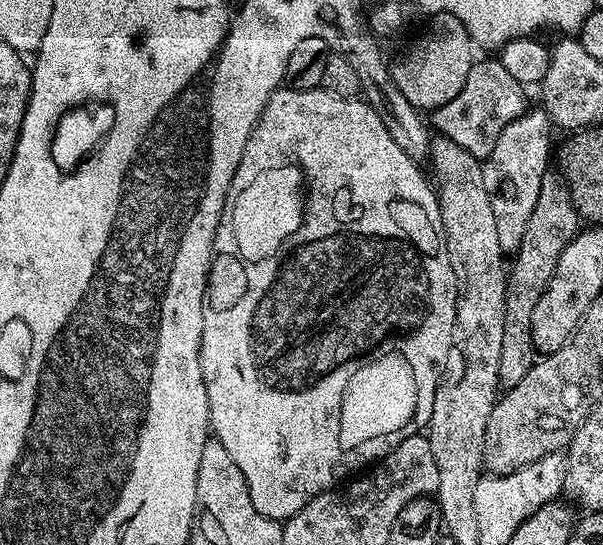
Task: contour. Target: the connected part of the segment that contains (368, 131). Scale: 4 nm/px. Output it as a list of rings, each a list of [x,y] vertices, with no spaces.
[[[280,88],[265,106],[265,112],[259,118],[259,123],[251,130],[249,140],[245,144],[245,152],[241,156],[241,164],[237,164],[237,172],[231,181],[231,187],[227,193],[227,208],[219,221],[219,227],[215,233],[215,249],[211,259],[211,273],[207,276],[207,296],[203,300],[203,336],[201,338],[201,372],[205,380],[205,392],[209,396],[209,412],[211,413],[211,428],[214,437],[223,445],[225,452],[233,456],[233,464],[241,468],[241,472],[247,481],[249,496],[253,500],[253,508],[261,512],[261,516],[276,520],[286,520],[301,512],[309,500],[313,500],[318,494],[325,490],[330,490],[336,485],[335,481],[339,478],[339,470],[343,474],[351,474],[354,470],[359,470],[362,466],[370,467],[386,458],[401,440],[405,440],[411,434],[418,434],[431,421],[431,413],[435,404],[435,392],[441,385],[439,374],[430,366],[430,362],[435,362],[438,358],[447,358],[451,354],[451,346],[456,345],[457,331],[455,329],[455,306],[459,303],[459,288],[455,285],[455,273],[451,263],[451,252],[447,248],[447,233],[443,230],[443,209],[439,207],[438,193],[427,183],[427,178],[422,174],[420,163],[415,162],[405,152],[401,152],[401,147],[397,145],[397,140],[389,136],[389,128],[381,120],[381,116],[372,108],[370,101],[363,100],[355,96],[344,96],[342,94],[332,94],[326,88],[316,88],[314,90],[293,90],[290,88]]]

